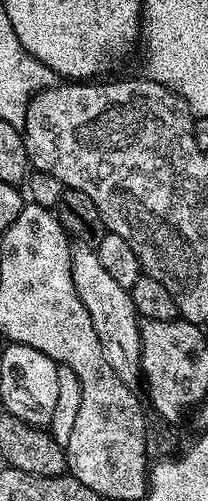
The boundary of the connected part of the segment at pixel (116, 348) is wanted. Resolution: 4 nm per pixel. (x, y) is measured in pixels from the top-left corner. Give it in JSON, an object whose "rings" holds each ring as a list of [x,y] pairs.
{"rings":[[[89,246],[73,247],[70,275],[80,296],[80,304],[84,304],[84,308],[88,308],[88,316],[92,316],[92,328],[96,328],[100,348],[104,348],[104,356],[108,364],[112,364],[112,372],[116,372],[126,386],[137,387],[142,378],[142,328],[129,289],[112,280],[112,275],[104,269],[104,264],[100,264],[97,253]]]}

